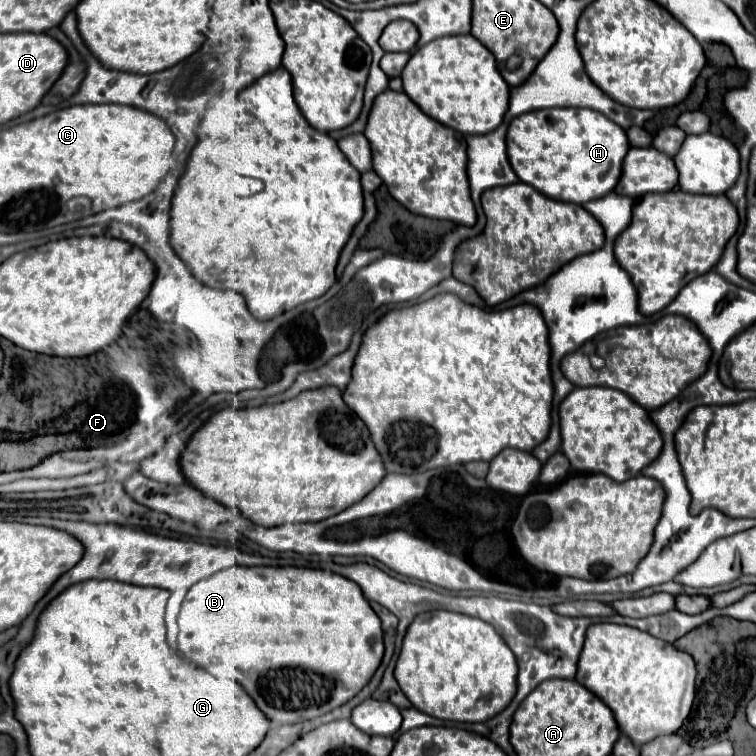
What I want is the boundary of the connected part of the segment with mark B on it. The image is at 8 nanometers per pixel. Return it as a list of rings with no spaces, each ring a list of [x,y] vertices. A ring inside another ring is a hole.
[[[230,567],[206,581],[198,581],[180,603],[178,612],[178,635],[172,651],[204,667],[218,681],[240,683],[258,709],[278,725],[322,717],[344,705],[372,679],[384,655],[380,619],[368,601],[364,603],[360,587],[326,569]]]

